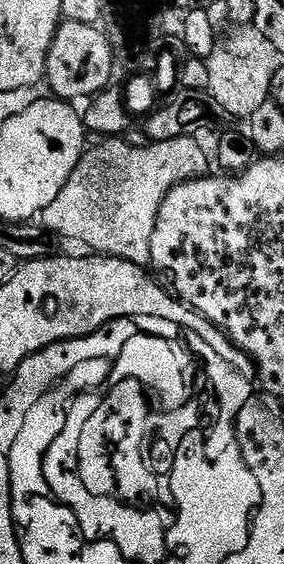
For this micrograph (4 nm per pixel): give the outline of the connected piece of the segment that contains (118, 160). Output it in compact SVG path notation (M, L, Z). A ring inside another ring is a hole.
M181 136L176 140L152 142L147 141L144 147L138 147L135 143L126 143L128 140L123 137L111 137L106 141L99 141L95 148L84 150L83 158L79 160L77 169L73 169L73 173L69 177L69 181L65 185L65 189L61 189L61 193L57 193L57 201L53 201L53 205L49 205L43 210L41 216L42 226L46 227L49 232L61 237L64 235L67 239L76 239L79 243L84 243L87 247L92 247L92 252L98 253L103 257L112 259L124 259L130 263L135 263L138 267L146 268L151 262L151 246L153 245L153 231L157 225L157 219L161 213L161 207L167 195L179 183L187 183L191 179L198 179L208 174L205 156L201 153L201 148L195 137Z

